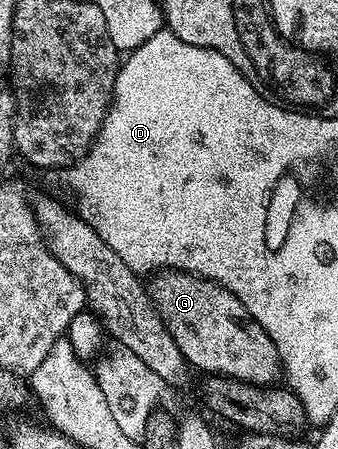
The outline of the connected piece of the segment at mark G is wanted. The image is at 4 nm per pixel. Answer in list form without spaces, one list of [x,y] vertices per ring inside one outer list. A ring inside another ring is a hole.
[[[163,270],[152,275],[153,283],[148,283],[147,289],[167,332],[171,332],[171,340],[179,344],[179,352],[188,360],[190,367],[203,370],[204,375],[233,377],[247,384],[262,387],[272,387],[282,377],[281,357],[267,332],[239,304],[239,300],[227,288],[209,278],[200,278],[187,270]]]

